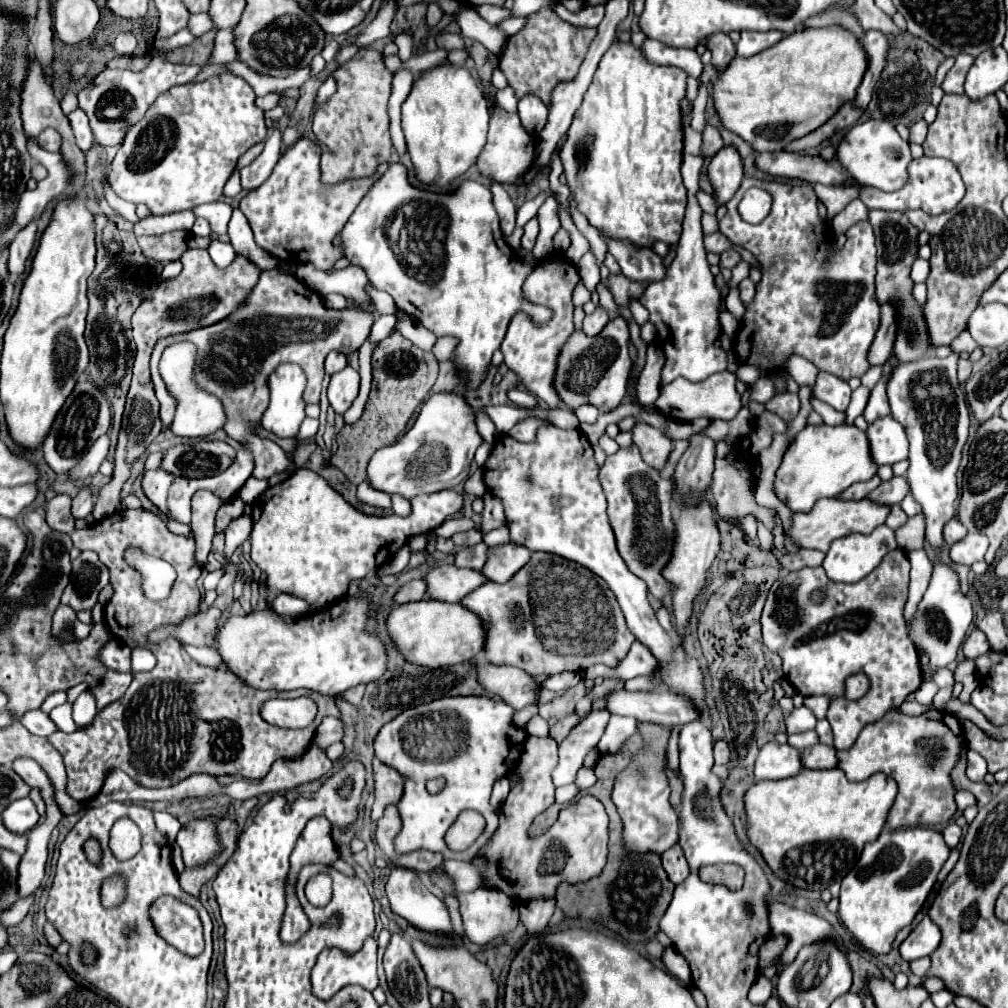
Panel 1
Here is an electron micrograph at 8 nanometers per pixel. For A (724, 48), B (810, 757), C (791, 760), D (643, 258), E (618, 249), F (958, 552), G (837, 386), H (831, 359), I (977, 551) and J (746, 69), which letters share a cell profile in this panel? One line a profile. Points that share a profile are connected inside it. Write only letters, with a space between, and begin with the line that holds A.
A
B
C
D E
F I
G
H
J

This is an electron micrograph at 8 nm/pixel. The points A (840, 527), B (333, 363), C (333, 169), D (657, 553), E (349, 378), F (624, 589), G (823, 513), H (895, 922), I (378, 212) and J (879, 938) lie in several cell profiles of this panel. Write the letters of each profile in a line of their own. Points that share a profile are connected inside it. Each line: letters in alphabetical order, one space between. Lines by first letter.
A G
B
C
D
E
F
H J
I

